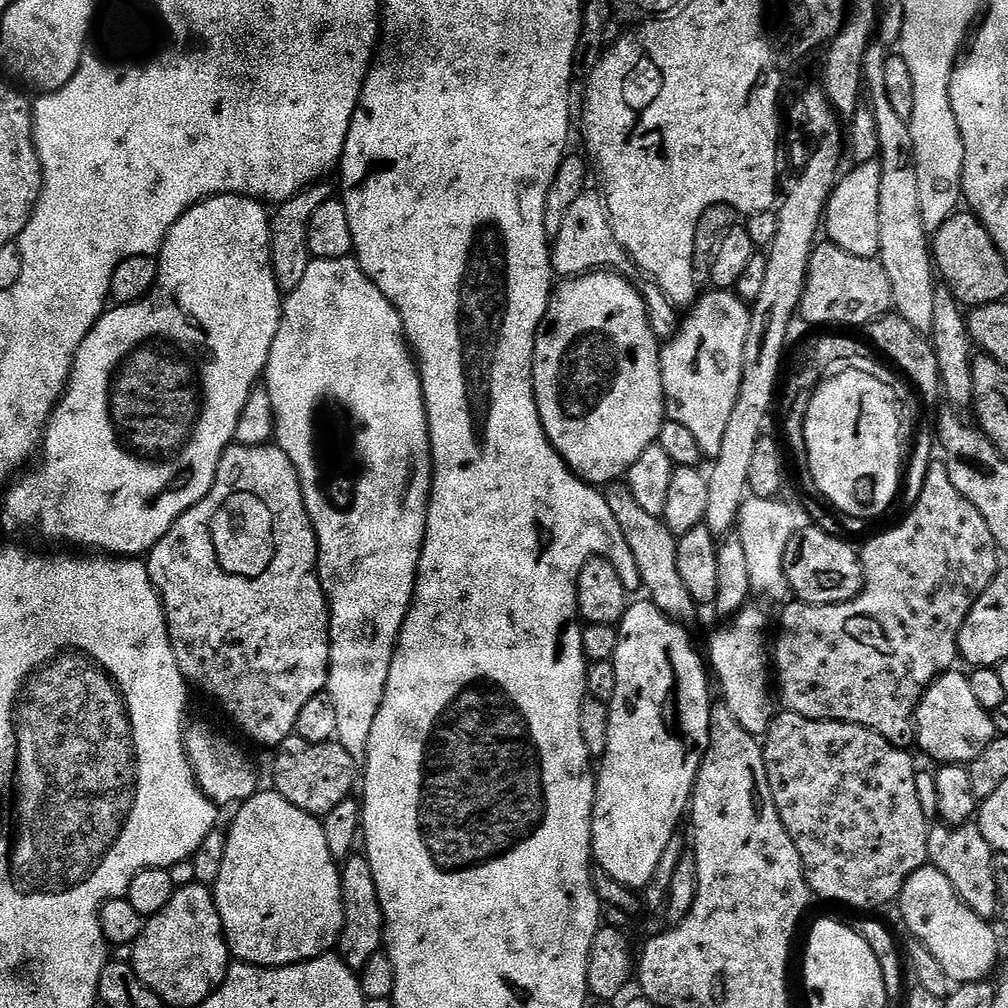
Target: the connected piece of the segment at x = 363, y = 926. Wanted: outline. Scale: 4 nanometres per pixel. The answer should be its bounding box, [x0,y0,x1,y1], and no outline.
[338,854,384,973]

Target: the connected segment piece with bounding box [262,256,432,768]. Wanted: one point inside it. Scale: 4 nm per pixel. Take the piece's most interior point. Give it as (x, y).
(341, 372)

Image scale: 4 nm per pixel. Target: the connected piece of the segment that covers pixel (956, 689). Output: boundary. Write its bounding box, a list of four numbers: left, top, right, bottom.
[914,670,998,765]

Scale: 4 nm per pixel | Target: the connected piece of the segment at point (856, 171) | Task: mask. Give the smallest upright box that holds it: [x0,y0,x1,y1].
[823,159,882,259]

